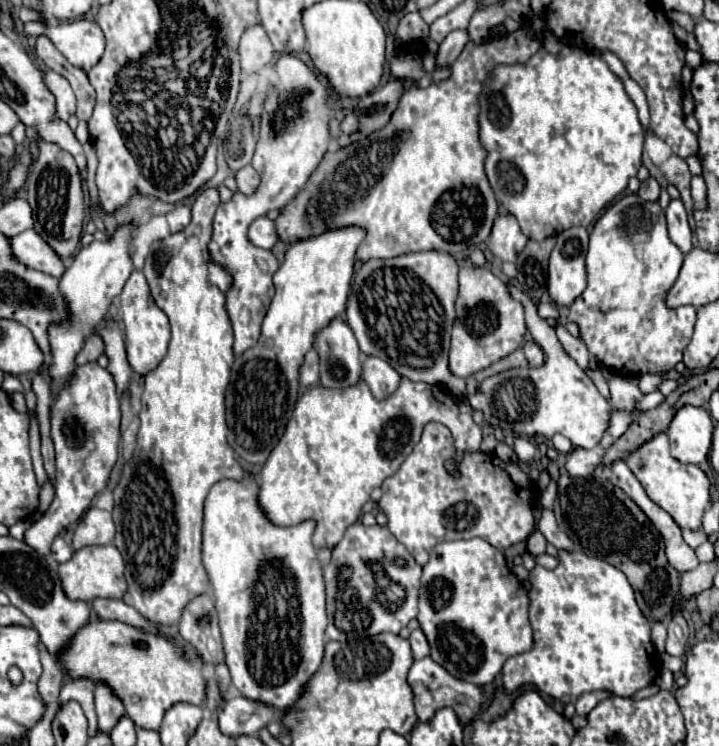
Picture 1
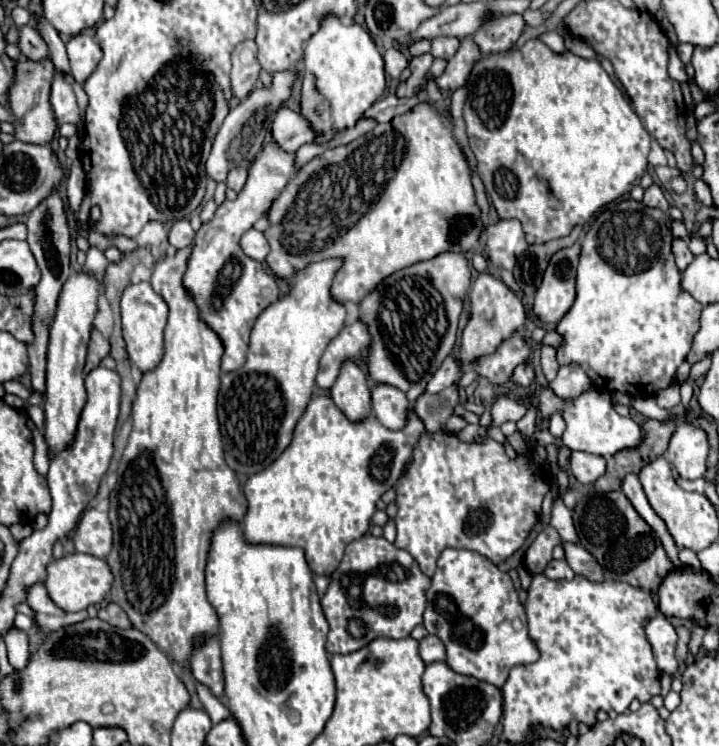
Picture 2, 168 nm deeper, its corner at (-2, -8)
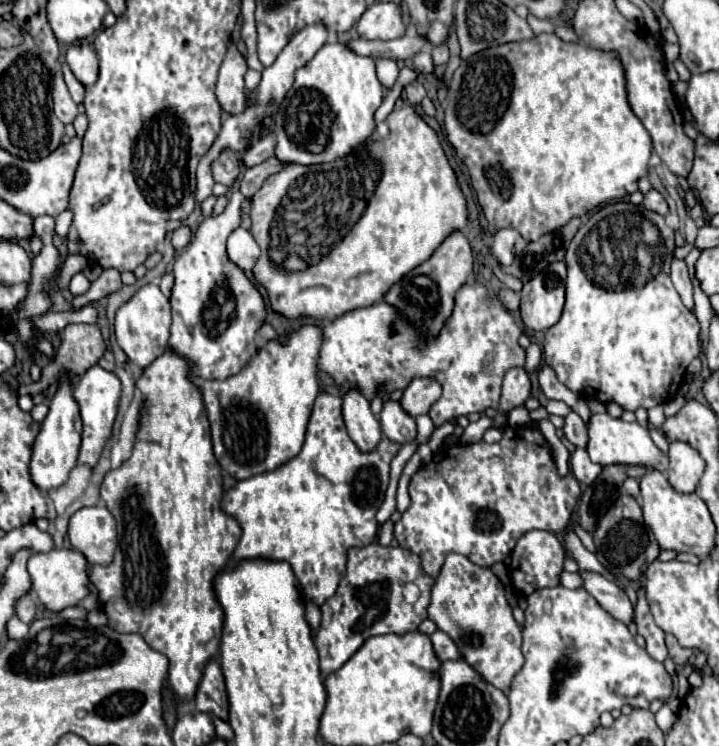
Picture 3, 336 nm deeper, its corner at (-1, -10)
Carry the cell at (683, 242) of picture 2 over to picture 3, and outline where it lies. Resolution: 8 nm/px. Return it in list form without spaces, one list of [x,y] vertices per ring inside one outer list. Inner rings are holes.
[[[673,259],[673,263],[671,263],[671,279],[673,279],[673,285],[675,285],[683,305],[693,313],[693,285],[689,281],[685,261]]]

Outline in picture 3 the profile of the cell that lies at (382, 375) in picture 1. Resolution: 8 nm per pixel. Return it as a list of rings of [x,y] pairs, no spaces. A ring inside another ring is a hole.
[[[385,401],[381,411],[381,431],[387,439],[405,445],[413,443],[417,437],[417,425],[411,415],[407,415],[397,401]]]

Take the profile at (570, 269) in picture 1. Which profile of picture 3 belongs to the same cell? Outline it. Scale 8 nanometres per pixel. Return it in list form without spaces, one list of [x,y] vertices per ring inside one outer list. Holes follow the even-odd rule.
[[[551,263],[521,289],[521,319],[531,331],[553,327],[565,303],[565,263]]]

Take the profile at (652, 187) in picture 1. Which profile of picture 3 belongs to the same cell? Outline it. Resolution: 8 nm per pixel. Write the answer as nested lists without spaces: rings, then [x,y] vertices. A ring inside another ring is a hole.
[[[651,189],[651,191],[645,195],[643,207],[649,209],[649,211],[655,211],[655,213],[659,213],[659,215],[667,215],[667,211],[669,211],[669,209],[667,209],[667,203],[665,203],[665,199],[663,199],[663,195],[657,193],[655,189]]]

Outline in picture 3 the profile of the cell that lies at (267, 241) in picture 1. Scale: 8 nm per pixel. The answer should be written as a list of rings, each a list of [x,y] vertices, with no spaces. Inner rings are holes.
[[[237,227],[229,235],[229,239],[227,239],[227,255],[245,273],[251,273],[251,269],[253,269],[259,253],[261,253],[259,245],[255,243],[253,235],[247,229]]]

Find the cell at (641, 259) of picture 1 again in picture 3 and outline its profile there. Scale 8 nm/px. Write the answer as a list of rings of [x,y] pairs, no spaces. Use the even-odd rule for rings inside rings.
[[[625,201],[601,207],[577,231],[577,235],[574,236],[571,245],[568,245],[565,253],[565,263],[567,263],[567,281],[565,281],[567,299],[565,299],[565,309],[563,309],[561,319],[545,333],[545,341],[543,341],[545,365],[549,365],[555,371],[557,379],[567,389],[571,389],[575,393],[581,393],[585,399],[597,399],[601,403],[611,403],[613,401],[619,407],[623,407],[625,411],[635,411],[639,407],[651,409],[651,407],[661,405],[661,403],[669,401],[669,399],[673,399],[677,395],[679,387],[683,385],[683,377],[685,377],[687,365],[695,357],[699,357],[699,353],[701,353],[701,341],[699,341],[699,321],[697,321],[697,317],[681,303],[679,293],[675,291],[675,287],[673,287],[673,283],[669,279],[669,263],[673,259],[673,249],[675,249],[673,235],[675,235],[673,229],[669,229],[665,225],[665,219],[659,213],[647,211],[641,205],[633,205],[633,203],[625,203]]]

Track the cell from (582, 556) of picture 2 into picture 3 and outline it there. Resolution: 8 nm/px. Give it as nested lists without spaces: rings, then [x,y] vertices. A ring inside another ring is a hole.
[[[581,571],[581,577],[585,581],[585,589],[597,599],[597,603],[617,621],[629,625],[633,621],[633,607],[631,601],[627,599],[627,595],[613,583],[607,581],[603,575],[599,573],[587,573]]]

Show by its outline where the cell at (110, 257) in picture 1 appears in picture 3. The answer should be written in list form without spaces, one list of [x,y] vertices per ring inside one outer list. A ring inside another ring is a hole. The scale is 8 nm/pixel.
[[[63,377],[61,383],[59,383],[59,391],[51,399],[49,415],[41,423],[41,431],[39,431],[39,435],[37,435],[37,439],[33,443],[33,455],[31,455],[31,463],[29,463],[31,481],[43,493],[49,493],[51,489],[59,489],[61,485],[65,485],[67,477],[69,477],[69,471],[77,463],[79,445],[81,445],[79,405],[75,403],[75,399],[71,395],[71,383],[67,381],[67,377]]]

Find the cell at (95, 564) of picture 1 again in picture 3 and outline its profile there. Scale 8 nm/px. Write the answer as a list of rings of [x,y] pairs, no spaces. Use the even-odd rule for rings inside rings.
[[[51,549],[47,553],[33,553],[27,561],[27,571],[31,575],[31,587],[37,593],[39,603],[49,611],[63,611],[65,607],[77,605],[89,593],[89,577],[85,573],[87,561],[75,549]]]

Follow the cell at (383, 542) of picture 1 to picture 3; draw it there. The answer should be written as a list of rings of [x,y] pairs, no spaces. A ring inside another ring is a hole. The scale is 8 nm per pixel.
[[[381,543],[351,549],[345,577],[341,579],[335,595],[321,607],[323,617],[315,637],[321,677],[325,679],[331,671],[339,669],[363,645],[363,641],[373,635],[403,635],[407,631],[415,631],[421,621],[427,619],[433,585],[435,579],[423,571],[421,559],[413,551],[407,551],[403,547],[385,547]],[[409,581],[421,589],[421,597],[413,605],[405,603],[401,595],[403,585]]]

